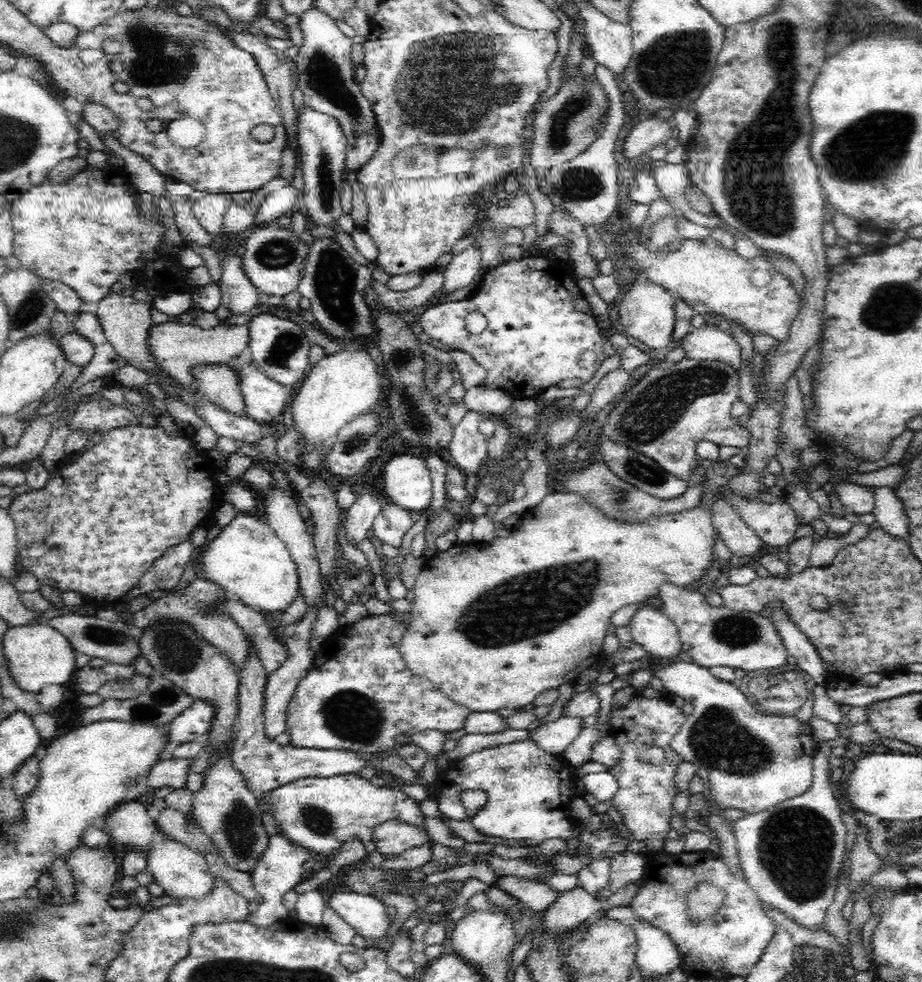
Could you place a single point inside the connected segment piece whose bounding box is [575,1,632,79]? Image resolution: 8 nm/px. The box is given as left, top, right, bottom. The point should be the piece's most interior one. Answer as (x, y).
(609, 41)

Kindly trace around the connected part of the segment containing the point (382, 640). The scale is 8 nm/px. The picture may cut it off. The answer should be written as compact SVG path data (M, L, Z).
M382 614L381 616L369 615L358 622L354 622L352 626L344 626L338 628L337 632L328 638L325 646L315 652L315 660L312 669L307 676L302 678L299 686L296 688L292 700L287 708L286 724L287 732L290 734L290 745L295 748L316 748L319 750L338 750L350 753L358 753L368 757L375 753L388 751L396 746L394 738L397 734L414 735L423 730L441 730L442 732L451 732L463 728L466 717L470 714L470 710L444 695L434 684L420 676L417 676L407 664L404 662L400 653L400 644L404 634L408 630L408 624L397 622L392 615Z

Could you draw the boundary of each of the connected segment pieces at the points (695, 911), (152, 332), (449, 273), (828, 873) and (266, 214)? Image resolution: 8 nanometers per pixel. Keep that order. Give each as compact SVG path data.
M702 882L696 890L688 890L688 896L685 898L687 898L687 911L689 914L689 919L691 922L696 922L697 926L698 922L708 920L708 918L716 912L716 908L720 908L720 906L722 906L722 902L724 902L726 894L722 888L711 886L710 882Z
M169 321L152 325L145 338L151 357L167 374L171 374L180 384L184 387L190 387L190 389L194 380L190 370L192 366L198 366L198 364L231 364L232 360L238 358L242 354L242 350L248 346L248 341L247 323L240 326L218 324L217 327L211 329L202 329L194 325Z
M475 244L468 246L461 253L453 255L452 262L446 266L446 272L443 274L444 283L442 283L438 296L442 298L452 294L458 288L464 288L472 283L481 270L480 260L481 256L479 250L475 248Z
M827 743L819 745L818 754L814 756L812 767L814 778L806 792L784 800L768 810L748 813L741 819L730 821L732 831L736 835L740 868L745 882L759 900L783 912L784 916L791 918L796 924L810 930L817 930L824 926L826 912L834 902L837 892L837 878L841 874L840 868L845 855L845 840L847 838L846 825L840 817L838 801L836 801L834 791L828 782L829 751L830 747Z
M274 178L270 184L270 193L262 200L256 216L254 216L254 228L266 226L267 223L275 223L282 216L293 217L294 214L304 214L304 206L301 203L300 192L294 188L288 178Z

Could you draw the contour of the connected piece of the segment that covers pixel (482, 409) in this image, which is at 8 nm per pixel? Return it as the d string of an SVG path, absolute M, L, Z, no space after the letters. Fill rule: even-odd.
M483 385L470 387L463 402L468 411L480 413L483 417L502 418L513 406L513 397L501 390L488 390Z

